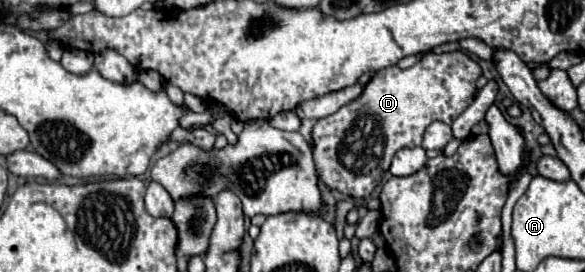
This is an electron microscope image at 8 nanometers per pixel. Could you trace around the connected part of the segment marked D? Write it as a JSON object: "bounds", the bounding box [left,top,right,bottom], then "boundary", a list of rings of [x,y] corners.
{"bounds":[314,51,482,199],"boundary":[[[452,51],[452,53],[426,53],[414,67],[410,69],[398,69],[396,65],[386,67],[378,71],[370,83],[364,87],[364,93],[352,101],[350,105],[342,107],[330,117],[320,119],[314,129],[314,161],[316,161],[316,171],[320,179],[350,197],[356,199],[366,199],[374,191],[374,187],[382,181],[382,175],[390,169],[392,157],[404,149],[404,147],[418,147],[422,143],[424,129],[432,121],[444,121],[452,125],[452,121],[464,113],[464,109],[474,101],[478,89],[476,89],[476,79],[482,75],[482,69],[476,61],[472,61],[468,55],[462,51]]]}

